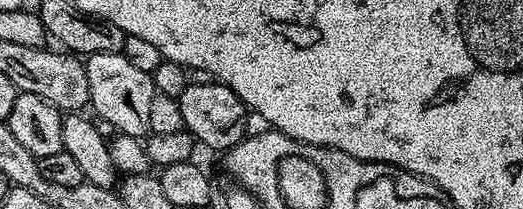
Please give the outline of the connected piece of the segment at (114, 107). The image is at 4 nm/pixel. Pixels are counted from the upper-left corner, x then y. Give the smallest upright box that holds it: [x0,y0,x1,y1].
[85,52,154,138]

